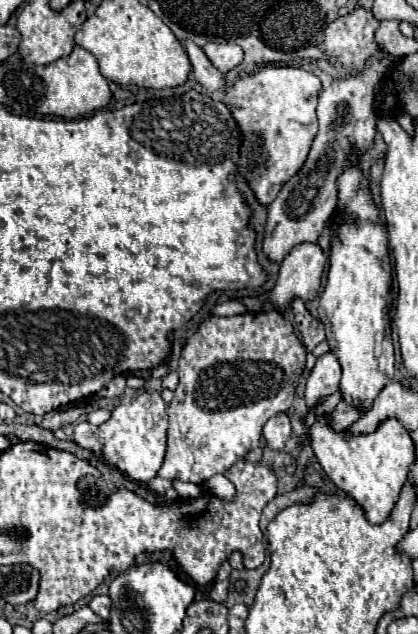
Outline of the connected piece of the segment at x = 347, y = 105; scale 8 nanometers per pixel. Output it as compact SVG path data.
M370 58L362 74L334 80L318 98L318 134L312 142L304 166L282 186L268 208L264 252L270 260L282 260L298 242L316 242L322 228L334 216L338 206L338 176L344 168L362 160L362 154L374 146L376 110L374 86L380 76L390 72L390 60Z

